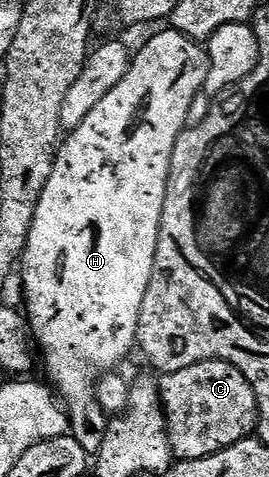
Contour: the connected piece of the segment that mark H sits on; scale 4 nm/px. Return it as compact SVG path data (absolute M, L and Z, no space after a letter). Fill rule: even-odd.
M164 28L160 34L155 34L131 59L129 72L125 72L125 80L81 120L76 130L70 131L62 139L59 152L55 156L53 172L49 176L49 184L41 192L41 200L37 204L37 212L33 216L33 224L29 232L29 240L25 252L21 255L21 274L23 270L23 294L27 297L25 313L31 324L31 333L38 349L41 351L41 362L47 365L47 374L50 385L57 391L58 397L65 403L67 417L69 419L69 434L78 440L81 448L88 452L98 452L101 448L101 440L105 440L105 432L109 415L103 411L97 396L96 387L104 374L114 371L115 366L127 353L137 346L139 336L139 317L141 316L141 304L145 300L145 292L149 288L149 280L153 276L153 260L157 256L157 240L161 228L161 216L165 208L165 196L167 195L167 181L171 175L171 157L173 148L177 144L180 134L187 125L189 116L189 104L193 104L193 96L201 93L205 84L205 76L209 76L209 56L206 45L202 42L194 42L189 36L181 32Z

